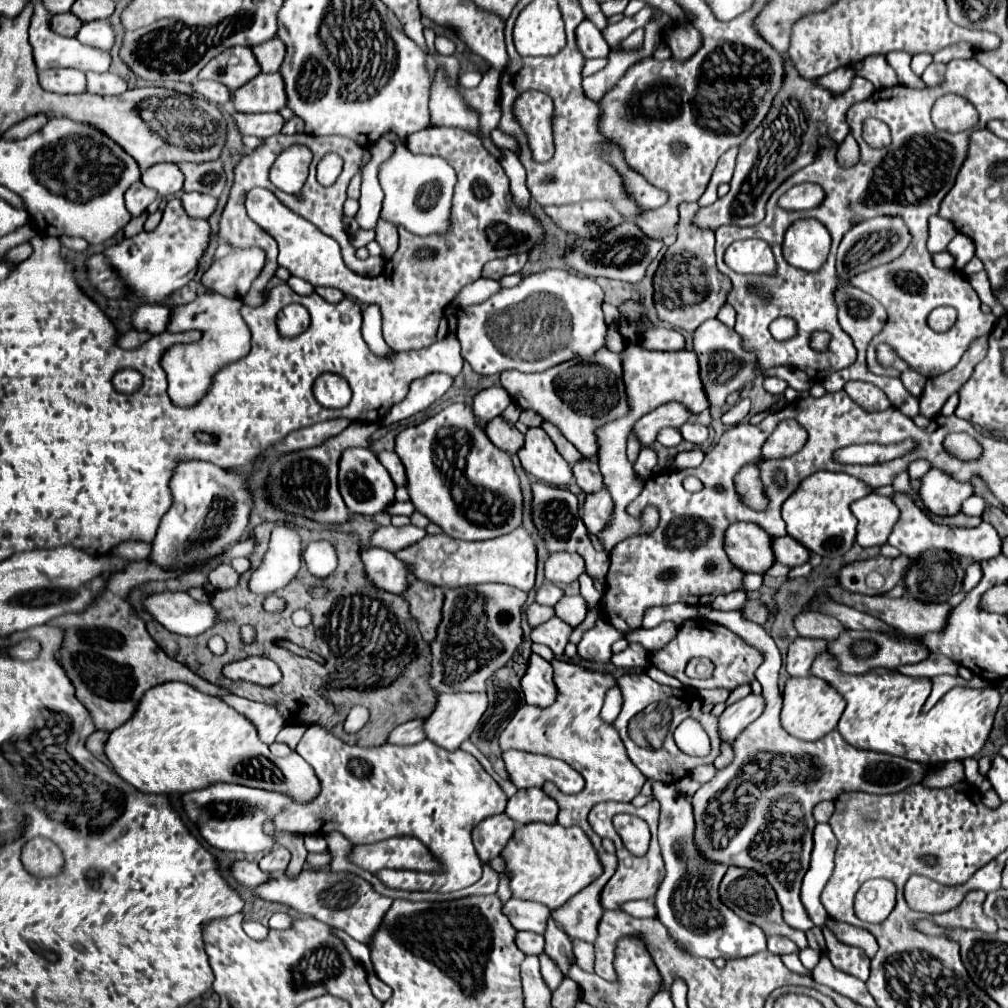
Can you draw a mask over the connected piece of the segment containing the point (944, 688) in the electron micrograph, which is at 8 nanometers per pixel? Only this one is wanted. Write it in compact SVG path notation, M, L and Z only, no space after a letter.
M940 675L931 679L932 682L932 694L927 699L922 713L927 713L931 708L949 691L955 686L965 686L965 687L983 687L985 681L980 677L973 677L971 681L965 681L963 678L951 675Z

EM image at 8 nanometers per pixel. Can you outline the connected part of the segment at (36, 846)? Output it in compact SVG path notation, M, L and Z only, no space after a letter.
M35 837L23 845L21 853L23 867L35 877L53 877L63 871L63 855L61 849L55 847L53 841L45 837Z

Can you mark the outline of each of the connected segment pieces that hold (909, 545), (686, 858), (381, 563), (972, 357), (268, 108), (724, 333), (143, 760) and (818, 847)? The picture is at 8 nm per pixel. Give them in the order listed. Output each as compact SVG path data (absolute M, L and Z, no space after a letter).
M897 493L893 497L893 501L897 503L897 507L901 509L901 517L893 529L893 533L889 535L889 545L897 547L903 555L919 555L921 551L929 551L929 549L941 549L941 551L949 551L949 553L957 553L961 557L969 557L975 561L985 561L985 559L993 559L1001 553L1001 537L997 535L997 531L989 525L989 523L981 523L979 527L973 529L963 529L963 527L941 527L931 523L931 519L907 497Z
M651 779L649 783L653 789L653 797L661 803L659 845L667 869L665 881L661 883L655 897L659 919L665 923L669 933L695 957L723 957L729 961L763 951L765 933L761 933L761 927L747 923L719 899L719 883L727 867L721 863L705 863L705 859L701 859L701 851L697 851L697 845L693 843L695 819L691 801L683 793L677 793L675 785L665 785Z
M365 549L361 551L369 579L375 587L389 593L403 593L409 587L409 577L413 575L409 565L401 563L395 553L387 549Z
M979 337L975 339L969 349L965 351L965 355L961 357L961 361L947 373L939 375L939 377L933 377L927 381L925 385L925 391L921 393L919 397L919 403L921 403L921 415L925 417L935 417L943 403L953 395L957 393L961 388L961 385L971 377L975 365L985 359L985 353L987 353L987 337Z
M261 73L233 93L233 105L242 113L279 112L287 105L281 73Z
M709 319L695 331L695 353L699 357L701 379L705 383L711 405L723 405L727 395L731 395L733 391L741 391L747 383L757 379L757 375L773 375L773 371L757 373L757 357L753 355L753 351L745 351L741 347L741 335L737 335L735 329L725 327L719 319Z
M161 683L149 689L133 717L117 727L105 745L105 755L111 761L113 769L135 789L143 793L187 793L195 789L209 787L213 783L237 783L247 787L257 787L265 791L275 791L283 795L291 795L299 799L299 803L307 803L319 795L319 779L315 771L297 755L289 755L285 759L275 757L269 747L257 737L257 729L253 723L237 713L231 705L215 695L201 693L193 685L187 683Z
M817 823L813 833L813 851L811 851L811 865L804 876L800 898L811 921L819 927L827 921L827 911L821 905L821 893L825 889L825 883L829 881L833 873L833 855L835 855L837 839L829 827L829 823Z

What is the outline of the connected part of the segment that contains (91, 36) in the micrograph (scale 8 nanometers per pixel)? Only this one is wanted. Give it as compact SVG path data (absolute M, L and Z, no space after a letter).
M109 21L83 23L83 27L77 33L77 39L85 45L109 51L115 43L115 29L109 25Z

